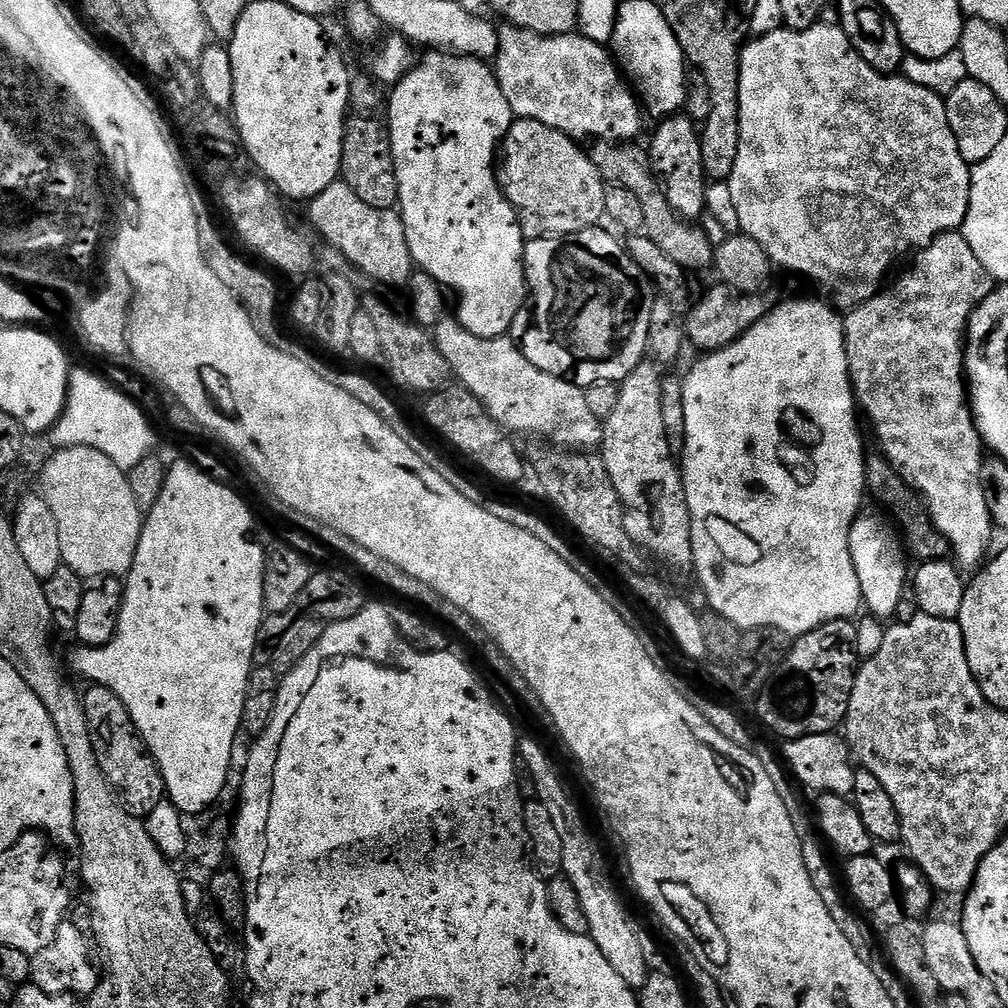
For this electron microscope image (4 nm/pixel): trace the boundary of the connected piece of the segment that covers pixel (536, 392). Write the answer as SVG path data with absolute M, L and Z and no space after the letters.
M441 318L430 335L448 364L449 373L457 376L465 390L474 394L509 433L545 436L561 450L592 450L603 441L602 422L594 418L586 403L584 388L563 376L538 370L534 362L525 358L515 340L504 336L478 338L478 334L470 334L455 318Z

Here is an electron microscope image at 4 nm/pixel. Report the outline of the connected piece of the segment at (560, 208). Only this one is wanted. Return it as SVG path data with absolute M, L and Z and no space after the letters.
M513 119L510 130L504 135L498 149L496 179L500 182L500 189L504 191L504 197L510 201L513 210L520 217L520 229L524 232L525 241L559 240L578 234L587 228L597 227L605 219L606 182L598 174L587 151L566 134L550 126L542 126L542 122Z

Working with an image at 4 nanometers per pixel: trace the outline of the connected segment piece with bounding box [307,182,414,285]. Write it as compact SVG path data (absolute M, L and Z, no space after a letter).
M343 182L326 186L326 190L315 196L307 208L313 226L320 231L325 242L337 248L358 271L365 272L380 284L407 285L413 279L412 255L406 242L404 219L399 211L375 208L362 202L362 198L358 198L358 194Z

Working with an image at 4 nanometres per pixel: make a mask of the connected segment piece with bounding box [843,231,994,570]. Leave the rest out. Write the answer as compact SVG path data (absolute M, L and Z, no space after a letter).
M959 231L942 234L930 247L921 248L919 252L915 253L914 260L916 260L916 265L897 284L889 283L875 296L870 297L866 303L851 309L843 317L848 375L852 377L852 391L859 411L863 415L865 412L872 419L872 428L876 431L876 440L880 443L881 448L879 448L879 451L884 459L912 487L912 491L916 493L928 515L931 516L932 525L948 539L951 555L953 557L956 555L954 557L955 563L961 569L972 568L971 570L976 570L985 563L986 557L989 555L988 547L992 544L994 525L990 514L990 506L986 506L986 494L982 490L982 478L980 477L980 471L986 459L986 445L980 438L980 431L976 428L976 417L972 415L970 393L964 370L964 354L966 351L968 320L972 317L973 310L994 290L994 281L992 275L986 270L986 266L982 266L982 262L978 260L978 254L974 254L974 250L970 250L970 242L966 242L966 238Z

